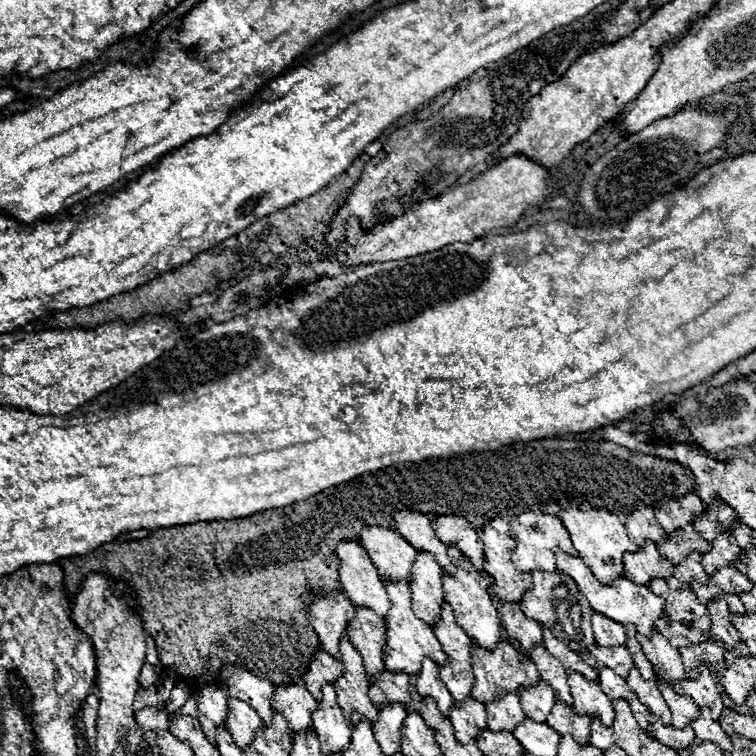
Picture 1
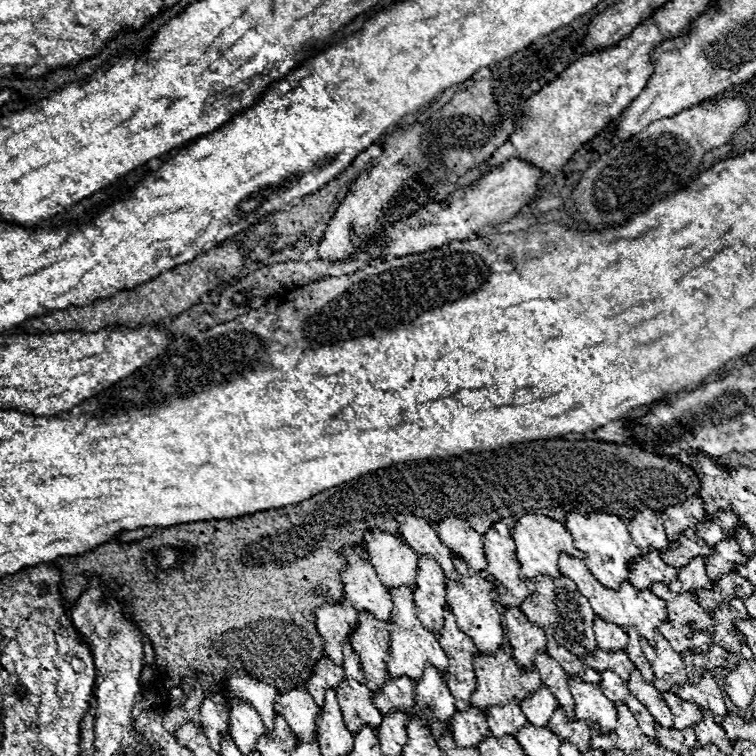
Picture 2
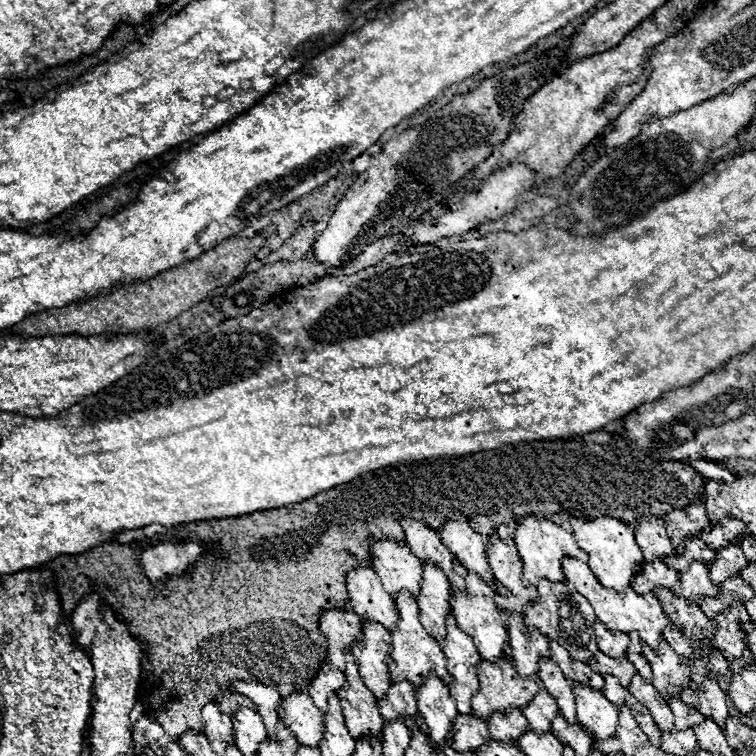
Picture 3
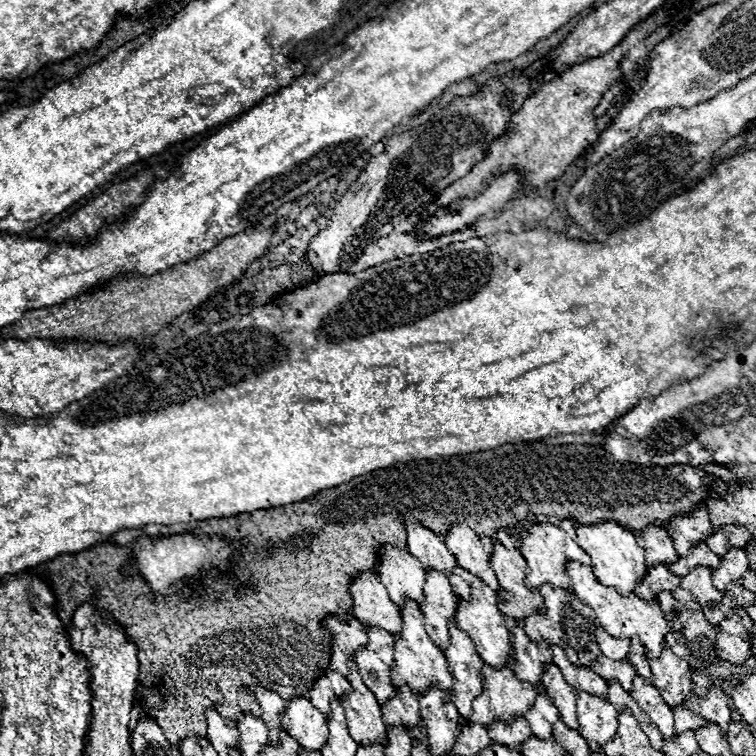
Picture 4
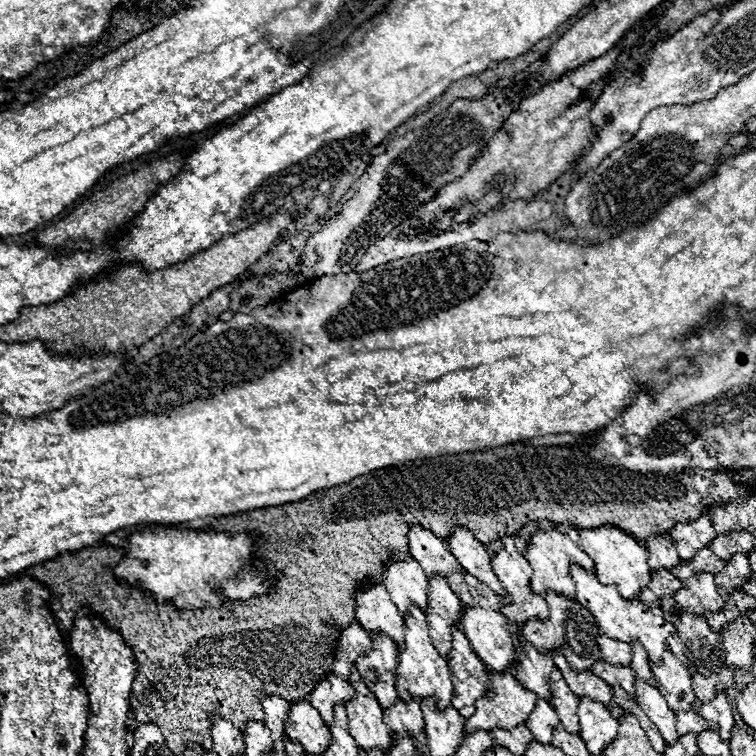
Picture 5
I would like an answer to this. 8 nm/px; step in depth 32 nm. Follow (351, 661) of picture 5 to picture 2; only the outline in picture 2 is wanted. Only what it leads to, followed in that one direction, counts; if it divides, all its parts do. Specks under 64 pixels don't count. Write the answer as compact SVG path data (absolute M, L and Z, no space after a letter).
M344 600L342 604L324 604L316 612L316 628L326 642L326 656L336 664L344 666L342 644L350 642L350 632L358 622L358 612Z

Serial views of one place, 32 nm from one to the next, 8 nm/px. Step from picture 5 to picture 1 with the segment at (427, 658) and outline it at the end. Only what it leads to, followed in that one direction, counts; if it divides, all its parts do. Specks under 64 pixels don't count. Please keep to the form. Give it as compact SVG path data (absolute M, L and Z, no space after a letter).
M384 584L386 592L390 596L392 608L386 616L386 626L388 626L388 640L386 640L386 670L390 672L406 672L410 676L418 676L422 670L422 660L424 656L430 656L436 666L446 666L448 658L444 650L440 648L440 642L436 640L432 628L428 628L412 610L412 598L410 598L410 588L406 584Z

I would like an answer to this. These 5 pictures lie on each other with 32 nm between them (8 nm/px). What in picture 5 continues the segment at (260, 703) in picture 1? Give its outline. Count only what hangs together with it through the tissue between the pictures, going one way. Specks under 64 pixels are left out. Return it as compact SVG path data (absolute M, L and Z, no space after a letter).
M270 696L264 700L266 726L272 732L272 738L276 742L276 750L282 750L282 752L284 752L284 736L286 736L284 722L288 718L288 710L290 710L290 704L278 696Z

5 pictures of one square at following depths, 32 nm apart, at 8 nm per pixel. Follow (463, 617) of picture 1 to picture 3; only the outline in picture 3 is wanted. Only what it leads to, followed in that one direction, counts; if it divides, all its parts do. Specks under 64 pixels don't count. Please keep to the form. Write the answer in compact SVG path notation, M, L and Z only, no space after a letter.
M456 560L456 564L458 564L458 574L464 578L464 582L468 586L468 596L464 596L464 594L456 592L456 588L452 588L452 606L454 606L456 626L474 640L474 644L478 648L478 654L482 658L486 658L490 662L498 662L504 656L504 652L510 648L506 624L502 622L498 606L490 598L486 598L484 594L478 596L478 576L472 574L472 572L468 572L464 566L460 566L458 560Z

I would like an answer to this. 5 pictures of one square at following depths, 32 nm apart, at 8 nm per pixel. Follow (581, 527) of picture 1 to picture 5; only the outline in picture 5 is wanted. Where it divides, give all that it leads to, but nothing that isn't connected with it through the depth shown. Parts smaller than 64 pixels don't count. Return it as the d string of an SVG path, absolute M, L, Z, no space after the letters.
M602 526L602 528L590 528L580 530L580 548L594 560L596 566L596 578L602 584L616 584L618 592L626 600L638 598L638 592L650 582L650 566L648 566L648 552L632 538L626 536L618 528Z

